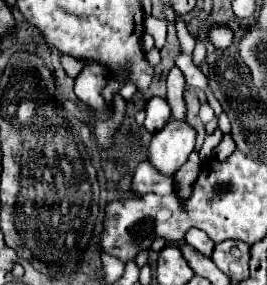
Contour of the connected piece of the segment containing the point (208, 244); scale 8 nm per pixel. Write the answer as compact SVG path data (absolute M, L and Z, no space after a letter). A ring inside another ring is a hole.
M191 228L185 236L185 242L191 244L195 250L199 250L201 254L205 256L211 256L211 250L213 250L213 242L209 240L209 236L205 236L205 232L201 232L199 228Z

